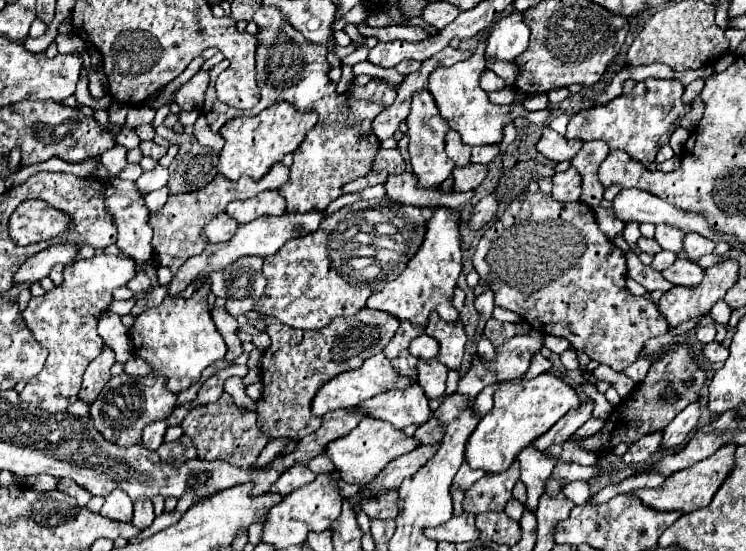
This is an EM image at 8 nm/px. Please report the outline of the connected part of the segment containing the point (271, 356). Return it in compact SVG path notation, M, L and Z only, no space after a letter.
M362 308L358 314L348 318L334 318L320 330L296 330L266 316L262 322L272 342L262 354L264 394L256 402L258 424L270 438L288 436L294 440L300 440L304 434L308 436L320 428L320 418L314 416L310 408L318 388L334 376L358 368L366 358L382 352L400 326L394 316L370 308Z

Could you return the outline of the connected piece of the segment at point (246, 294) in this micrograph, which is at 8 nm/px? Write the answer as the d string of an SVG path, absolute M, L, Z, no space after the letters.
M244 256L220 272L208 274L214 296L226 298L226 310L238 318L252 310L264 292L266 280L262 276L264 258Z

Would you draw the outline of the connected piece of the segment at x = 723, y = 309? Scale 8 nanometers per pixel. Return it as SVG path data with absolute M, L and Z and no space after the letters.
M720 300L718 304L714 304L712 306L712 310L710 310L710 318L716 322L716 324L726 324L728 322L728 318L730 318L730 308L728 308L728 304L724 302L724 300Z

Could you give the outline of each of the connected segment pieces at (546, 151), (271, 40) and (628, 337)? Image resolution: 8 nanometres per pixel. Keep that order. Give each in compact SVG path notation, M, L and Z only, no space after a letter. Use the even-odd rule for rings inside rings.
M544 128L542 136L536 144L536 150L554 160L554 162L562 162L562 160L570 160L578 150L582 148L580 140L566 140L564 136L560 136L558 132L554 132L552 128Z
M260 6L254 14L254 22L258 24L258 46L256 46L256 80L260 86L260 108L268 108L276 104L278 100L290 100L292 106L296 106L300 112L316 112L318 122L316 126L308 132L302 146L293 153L293 163L290 166L290 182L280 188L280 194L284 194L288 202L288 212L310 212L310 210L326 210L332 200L336 200L342 194L342 186L350 180L356 180L364 174L370 172L372 158L378 152L380 140L376 138L372 130L372 120L386 108L384 104L378 102L364 102L354 98L352 94L338 94L336 84L330 82L328 70L330 64L326 60L326 48L316 46L308 42L290 22L276 10L274 6ZM358 138L376 138L376 146L372 148L366 140Z
M524 190L508 204L502 216L484 230L472 264L480 278L490 284L496 306L520 314L542 334L566 338L576 352L586 352L592 360L612 370L624 370L636 362L648 338L668 332L668 322L664 322L656 304L628 292L626 258L612 246L612 240L600 232L594 210L584 202L558 202L552 194L532 194Z

